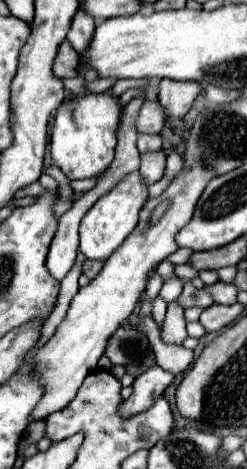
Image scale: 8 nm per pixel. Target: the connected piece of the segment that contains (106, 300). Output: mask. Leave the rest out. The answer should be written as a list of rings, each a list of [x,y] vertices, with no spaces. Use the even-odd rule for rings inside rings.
[[[194,162],[188,170],[180,170],[180,174],[172,178],[172,182],[160,196],[146,200],[140,210],[138,226],[130,232],[124,244],[106,260],[106,268],[102,268],[100,274],[88,286],[80,288],[78,294],[72,298],[64,324],[60,324],[56,336],[36,354],[34,360],[34,370],[40,374],[46,394],[36,406],[32,420],[44,420],[46,416],[58,412],[74,400],[82,380],[88,376],[88,372],[96,370],[110,336],[116,332],[116,328],[124,324],[124,320],[140,302],[140,296],[148,284],[148,274],[162,260],[166,260],[172,252],[178,250],[174,236],[184,224],[188,224],[188,220],[192,220],[196,202],[214,176],[216,172],[212,172],[212,168],[200,162]]]

